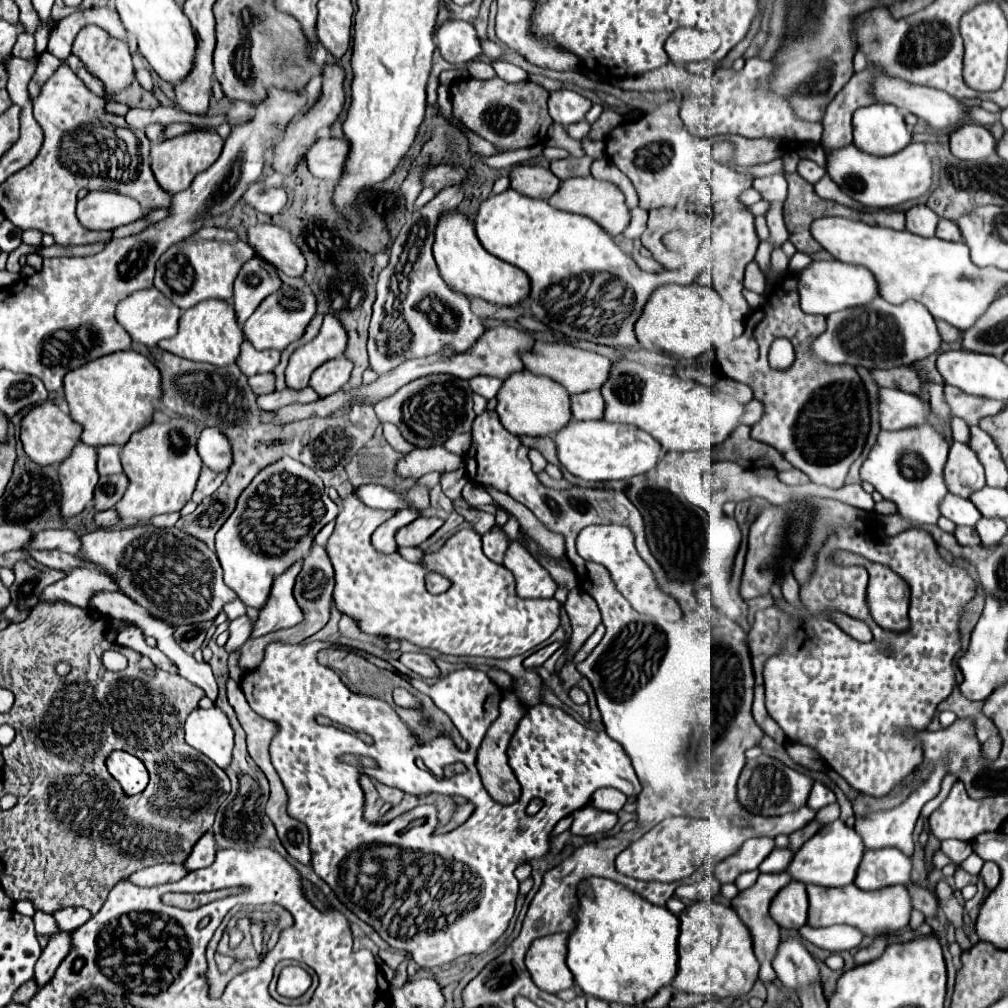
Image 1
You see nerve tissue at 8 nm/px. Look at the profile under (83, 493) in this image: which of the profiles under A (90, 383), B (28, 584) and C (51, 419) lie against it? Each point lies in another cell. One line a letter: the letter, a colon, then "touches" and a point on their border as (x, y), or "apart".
A: touches (88, 444)
B: apart
C: touches (69, 453)

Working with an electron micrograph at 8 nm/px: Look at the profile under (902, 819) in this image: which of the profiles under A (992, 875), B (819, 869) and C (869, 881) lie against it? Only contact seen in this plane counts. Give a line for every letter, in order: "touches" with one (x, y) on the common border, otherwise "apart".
A: apart
B: touches (860, 837)
C: touches (892, 847)

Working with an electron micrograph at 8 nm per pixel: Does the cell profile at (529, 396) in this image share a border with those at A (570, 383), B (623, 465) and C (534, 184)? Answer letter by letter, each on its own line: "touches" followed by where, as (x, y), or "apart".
A: touches (549, 378)
B: touches (560, 428)
C: apart

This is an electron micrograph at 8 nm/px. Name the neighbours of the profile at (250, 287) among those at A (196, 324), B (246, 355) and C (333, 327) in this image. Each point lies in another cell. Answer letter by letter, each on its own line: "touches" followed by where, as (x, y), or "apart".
A: touches (235, 314)
B: apart
C: apart

